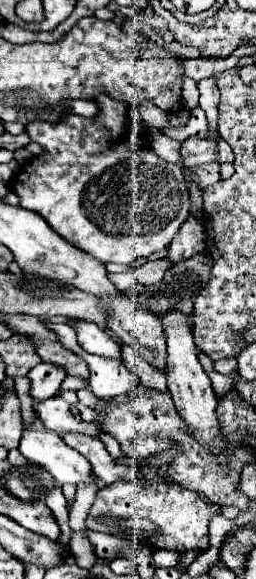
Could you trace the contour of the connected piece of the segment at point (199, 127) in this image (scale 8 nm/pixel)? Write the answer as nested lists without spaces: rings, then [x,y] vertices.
[[[198,106],[198,108],[194,108],[194,110],[190,112],[190,120],[188,120],[188,124],[186,124],[184,128],[180,128],[180,130],[176,130],[176,132],[166,132],[166,134],[168,134],[170,138],[182,142],[182,140],[188,138],[188,136],[202,136],[202,138],[208,138],[206,130],[208,130],[206,112]]]

